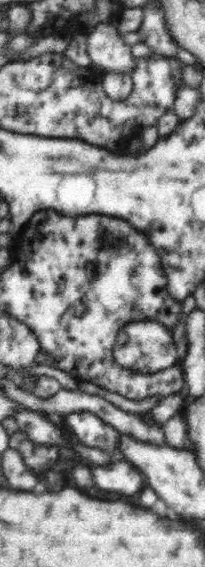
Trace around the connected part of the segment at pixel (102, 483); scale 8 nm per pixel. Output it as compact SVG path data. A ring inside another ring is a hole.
M117 460L112 466L93 467L89 469L93 485L101 491L115 491L133 495L145 487L145 481L137 469L129 465L127 461Z

